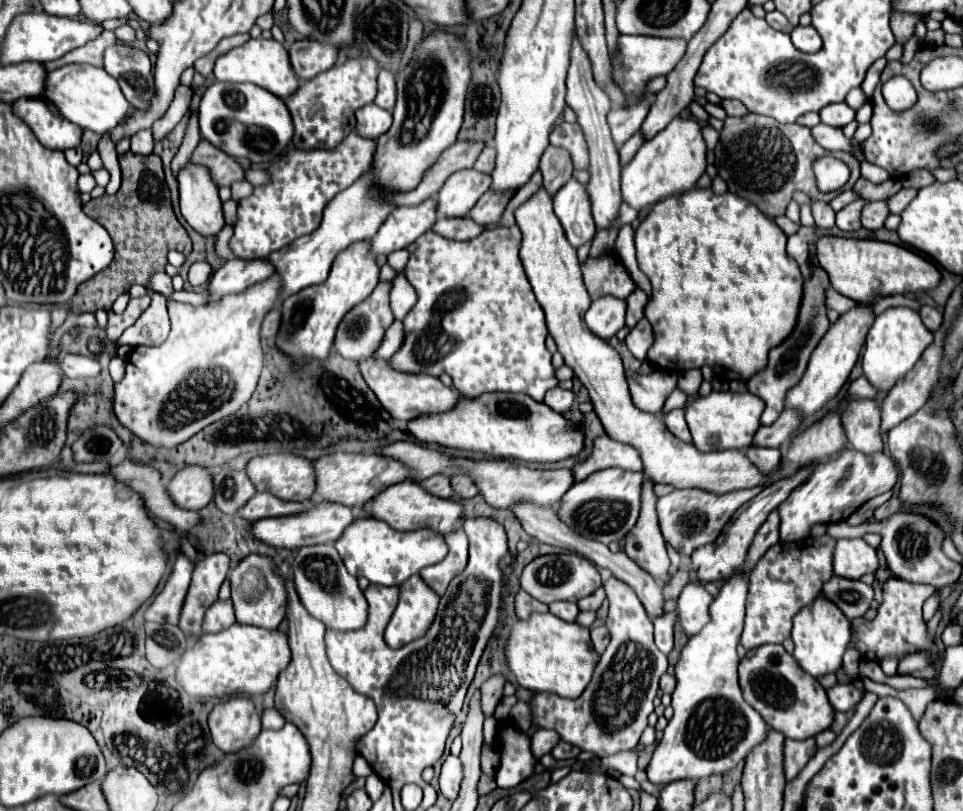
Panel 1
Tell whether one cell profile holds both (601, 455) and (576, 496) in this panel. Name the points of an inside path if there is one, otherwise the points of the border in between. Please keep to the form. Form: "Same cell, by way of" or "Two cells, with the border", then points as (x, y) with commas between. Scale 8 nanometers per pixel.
Two cells, with the border (576, 480), (582, 481), (592, 472), (613, 467), (627, 471), (642, 472)

